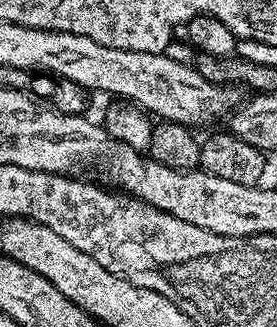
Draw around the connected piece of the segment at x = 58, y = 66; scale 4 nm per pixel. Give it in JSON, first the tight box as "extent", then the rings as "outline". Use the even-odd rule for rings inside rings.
{"extent":[39,31,206,127],"outline":[[[46,31],[46,63],[39,66],[41,70],[60,73],[91,92],[104,91],[136,101],[167,122],[196,127],[201,120],[202,83],[206,81],[191,64],[176,61],[170,55],[112,49],[94,42],[82,45],[78,37],[58,37],[54,31]],[[72,47],[78,47],[83,54],[74,69],[70,69],[70,57],[64,57],[70,55]]]}

